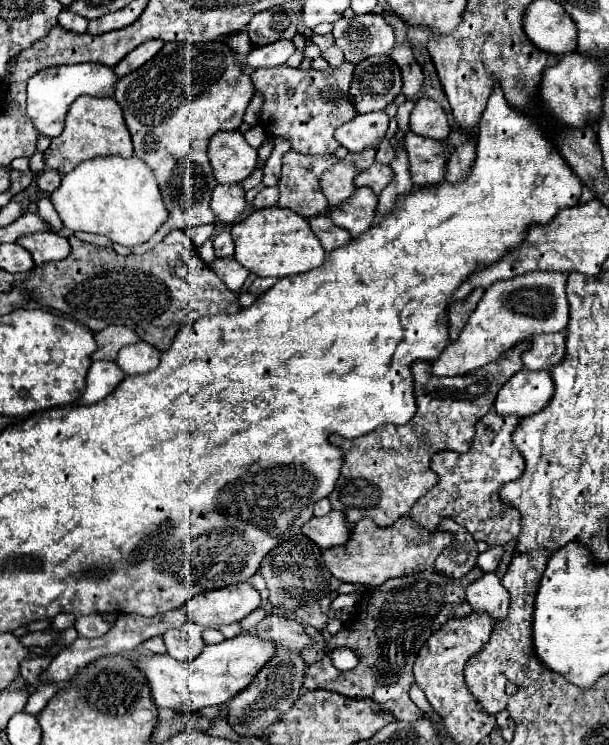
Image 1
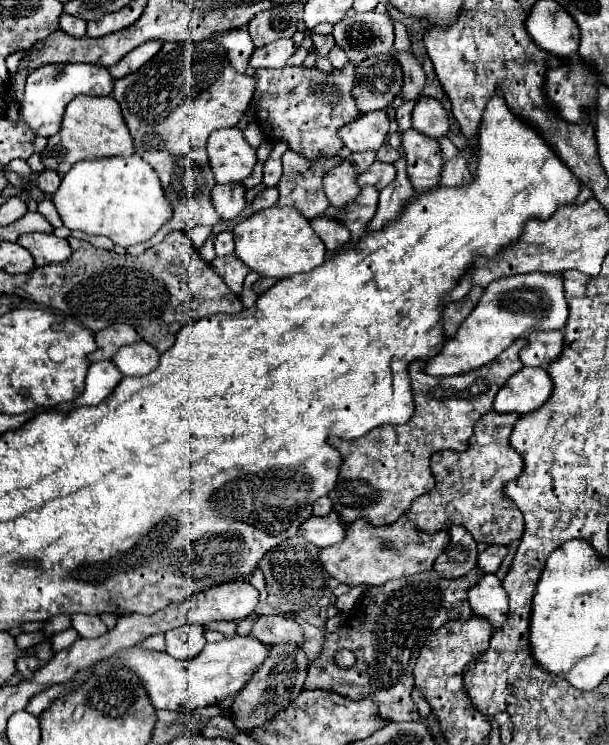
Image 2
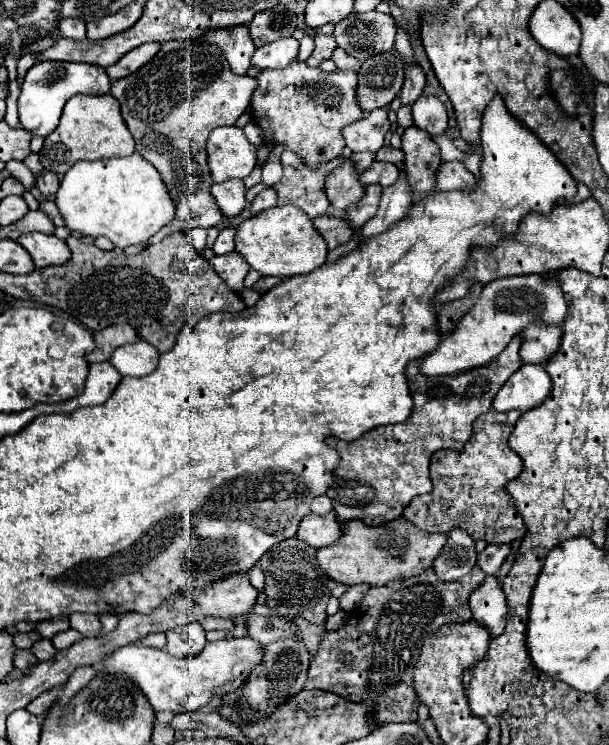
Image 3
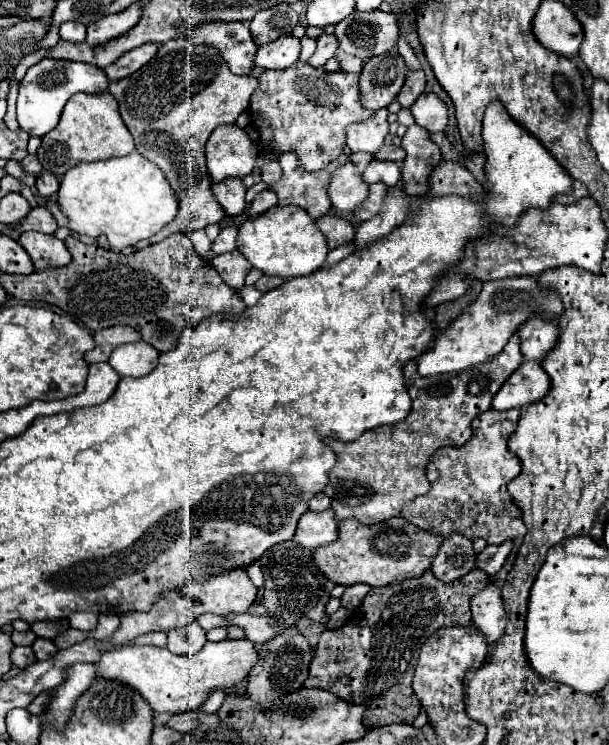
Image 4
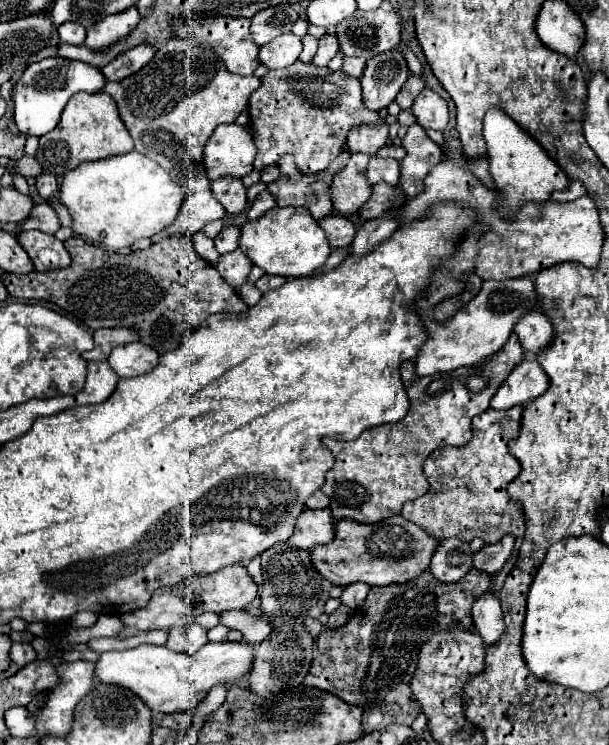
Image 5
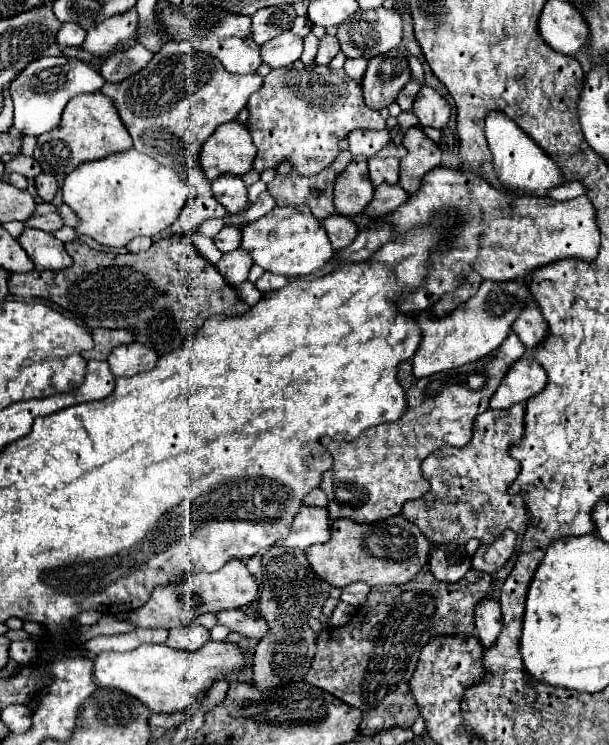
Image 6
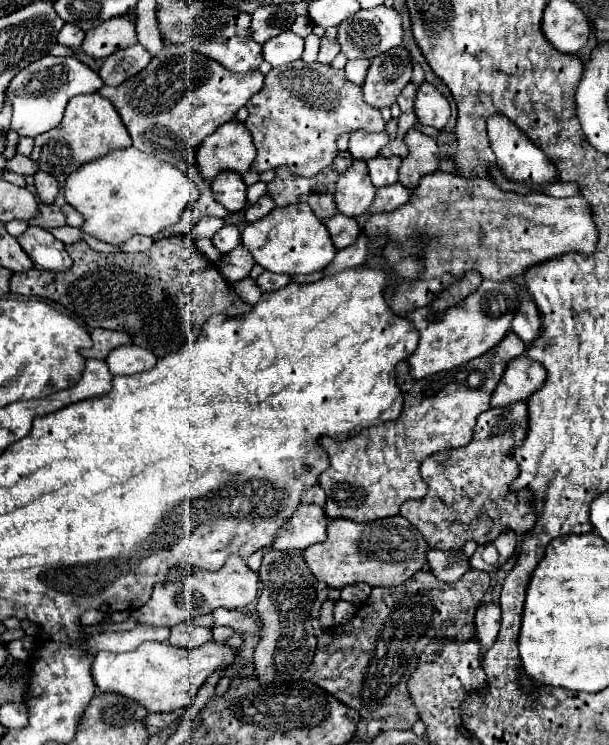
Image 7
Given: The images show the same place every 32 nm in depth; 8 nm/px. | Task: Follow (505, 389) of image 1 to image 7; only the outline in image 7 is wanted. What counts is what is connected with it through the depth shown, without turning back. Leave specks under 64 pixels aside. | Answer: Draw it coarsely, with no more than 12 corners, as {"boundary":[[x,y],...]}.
{"boundary":[[510,360],[492,408],[528,400],[546,382],[540,362]]}

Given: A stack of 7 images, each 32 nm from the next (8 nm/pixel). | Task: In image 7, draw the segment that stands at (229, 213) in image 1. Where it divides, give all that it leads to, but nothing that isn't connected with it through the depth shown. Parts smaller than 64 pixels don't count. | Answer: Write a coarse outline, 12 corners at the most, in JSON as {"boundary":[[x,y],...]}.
{"boundary":[[234,172],[212,180],[212,192],[228,212],[246,206],[246,184]]}

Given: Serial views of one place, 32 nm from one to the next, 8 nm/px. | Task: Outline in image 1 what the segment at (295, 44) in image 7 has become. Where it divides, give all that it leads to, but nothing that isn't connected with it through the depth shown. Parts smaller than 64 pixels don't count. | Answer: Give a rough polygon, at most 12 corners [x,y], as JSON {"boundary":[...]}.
{"boundary":[[290,40],[253,47],[246,58],[252,68],[286,64],[294,54]]}

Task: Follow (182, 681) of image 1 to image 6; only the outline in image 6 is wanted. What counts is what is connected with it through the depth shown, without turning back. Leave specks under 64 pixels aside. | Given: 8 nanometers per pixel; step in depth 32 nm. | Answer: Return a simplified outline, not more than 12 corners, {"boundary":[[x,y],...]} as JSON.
{"boundary":[[142,644],[102,652],[94,676],[152,712],[190,710],[248,666],[248,648]]}

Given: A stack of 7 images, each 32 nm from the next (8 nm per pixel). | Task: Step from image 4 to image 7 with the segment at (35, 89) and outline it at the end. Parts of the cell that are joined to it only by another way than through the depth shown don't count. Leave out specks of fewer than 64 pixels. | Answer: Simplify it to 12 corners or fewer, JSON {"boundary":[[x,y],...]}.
{"boundary":[[44,56],[6,90],[10,130],[56,128],[72,96],[98,92],[98,72],[74,56]]}

